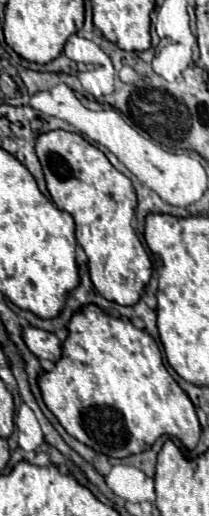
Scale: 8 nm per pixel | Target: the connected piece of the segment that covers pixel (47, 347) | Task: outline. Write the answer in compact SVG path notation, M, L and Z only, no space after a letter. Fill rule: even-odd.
M24 328L24 342L26 346L42 360L50 360L50 362L58 362L60 356L62 356L62 344L60 340L50 334L50 332L44 332L44 330L38 330L38 328Z

